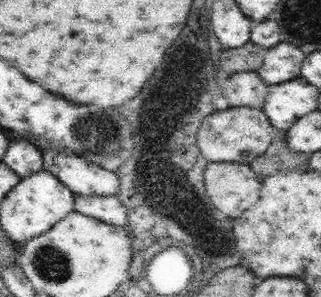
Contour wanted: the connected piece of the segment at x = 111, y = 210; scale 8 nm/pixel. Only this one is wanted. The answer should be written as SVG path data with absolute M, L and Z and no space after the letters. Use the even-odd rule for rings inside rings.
M75 193L74 210L128 230L127 209L121 205L117 197L115 195L107 195L107 197L89 195L89 197L83 197Z

